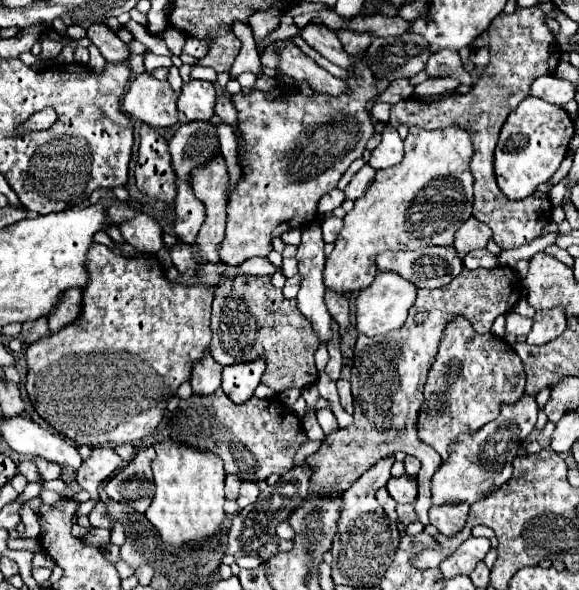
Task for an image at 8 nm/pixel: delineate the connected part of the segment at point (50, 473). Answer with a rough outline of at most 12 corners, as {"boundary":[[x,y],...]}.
{"boundary":[[37,458],[35,464],[45,480],[61,476],[61,468],[53,462]]}

